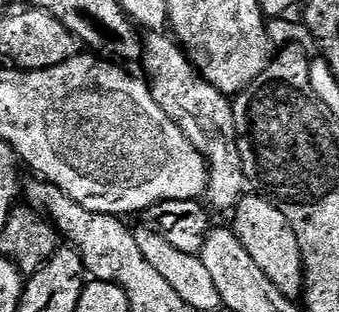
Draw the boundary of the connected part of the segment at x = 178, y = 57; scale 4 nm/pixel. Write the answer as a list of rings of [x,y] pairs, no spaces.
[[[150,31],[145,34],[142,42],[141,68],[146,68],[144,72],[145,80],[148,82],[154,98],[160,108],[165,110],[167,116],[173,118],[184,131],[186,138],[202,152],[206,158],[208,166],[208,180],[206,183],[206,193],[210,197],[209,204],[215,205],[218,209],[233,211],[242,202],[244,194],[247,192],[246,184],[248,178],[242,169],[242,156],[238,150],[238,132],[236,131],[236,119],[234,118],[234,102],[227,94],[219,91],[208,79],[202,77],[198,68],[190,62],[186,56],[185,49],[178,44],[173,36],[160,31]]]

